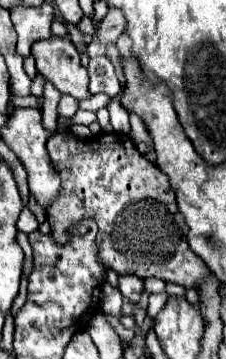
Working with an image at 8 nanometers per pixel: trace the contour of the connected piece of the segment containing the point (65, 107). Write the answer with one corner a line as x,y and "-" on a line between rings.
62,95
57,106
60,116
72,118
78,111
78,101
70,95

